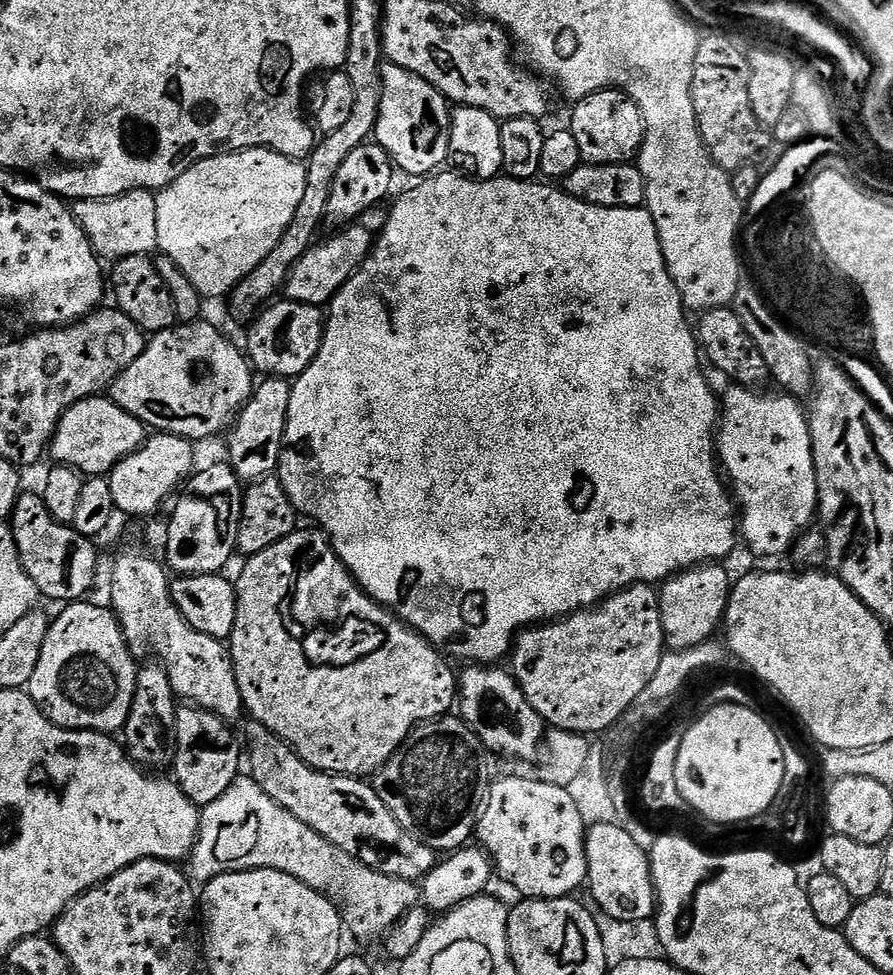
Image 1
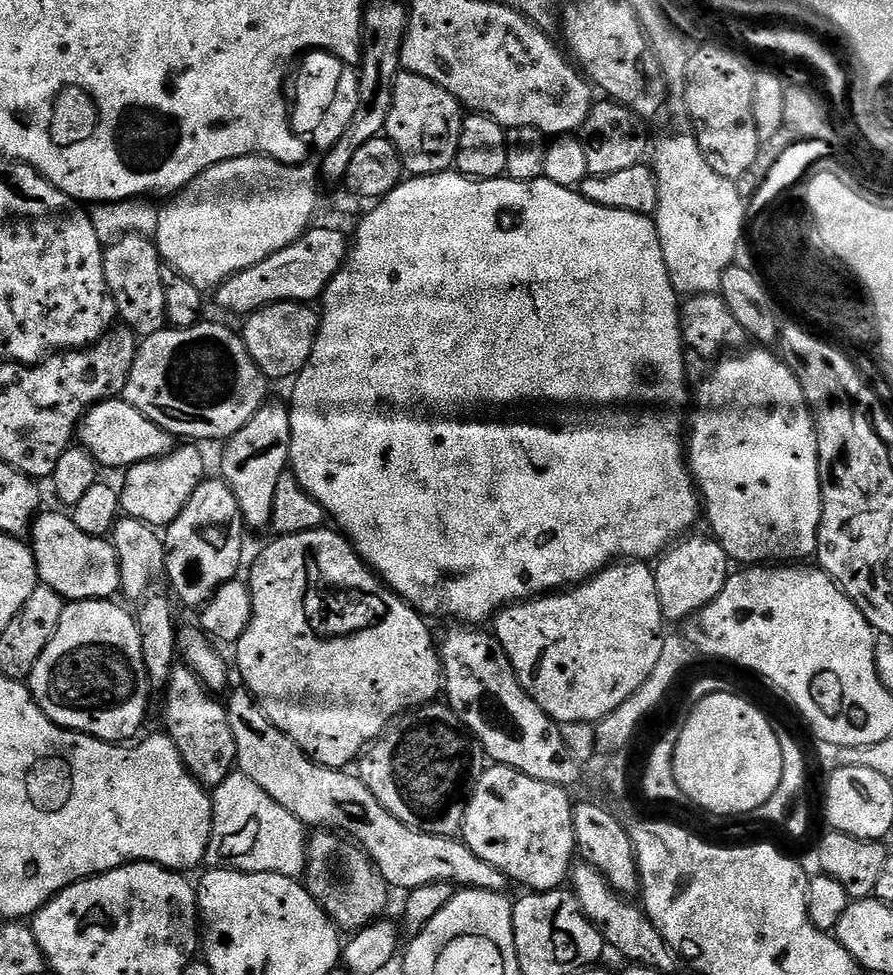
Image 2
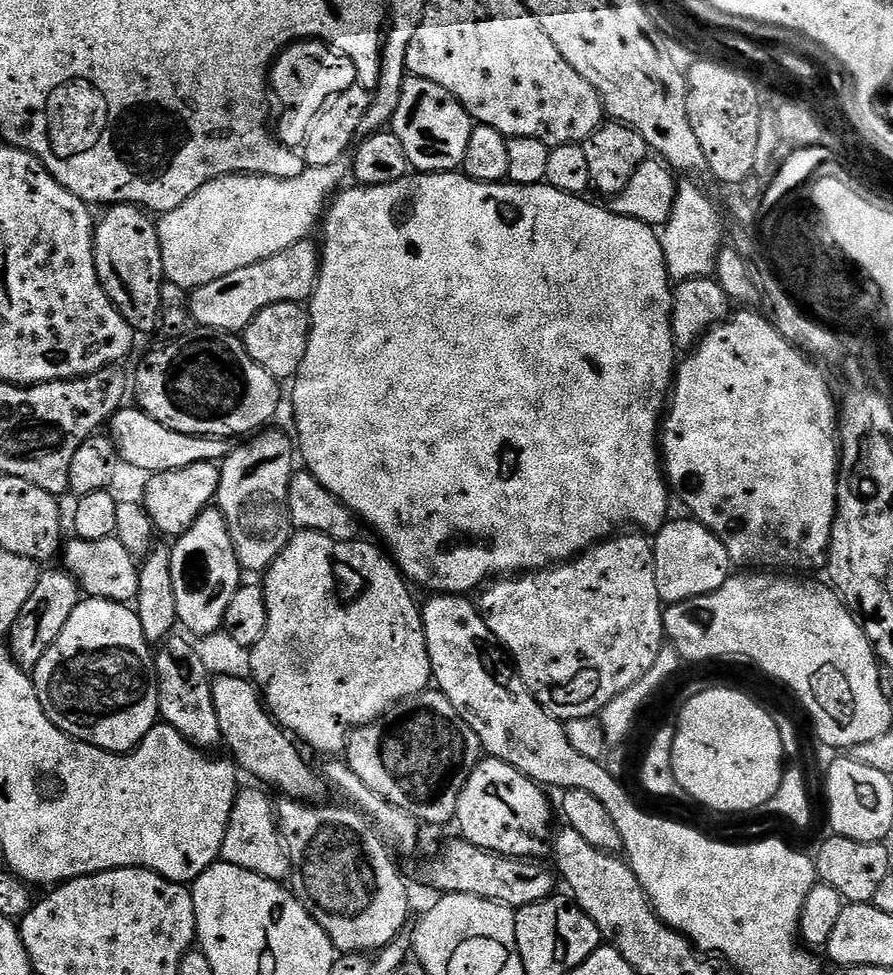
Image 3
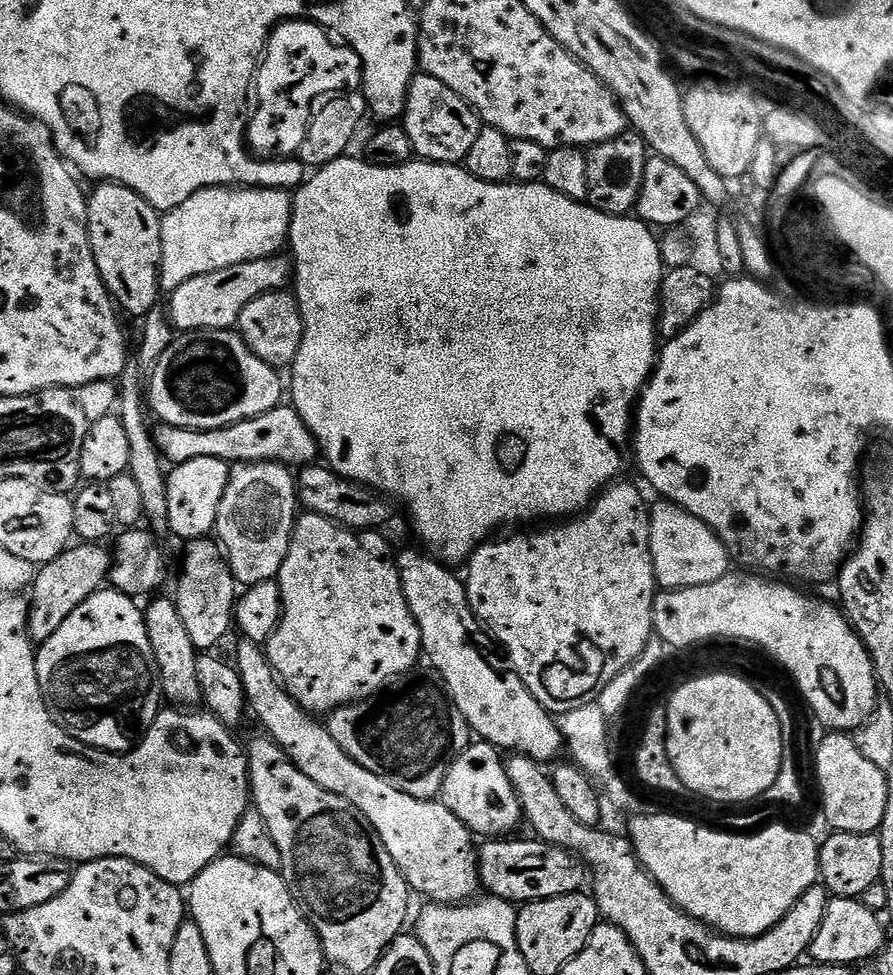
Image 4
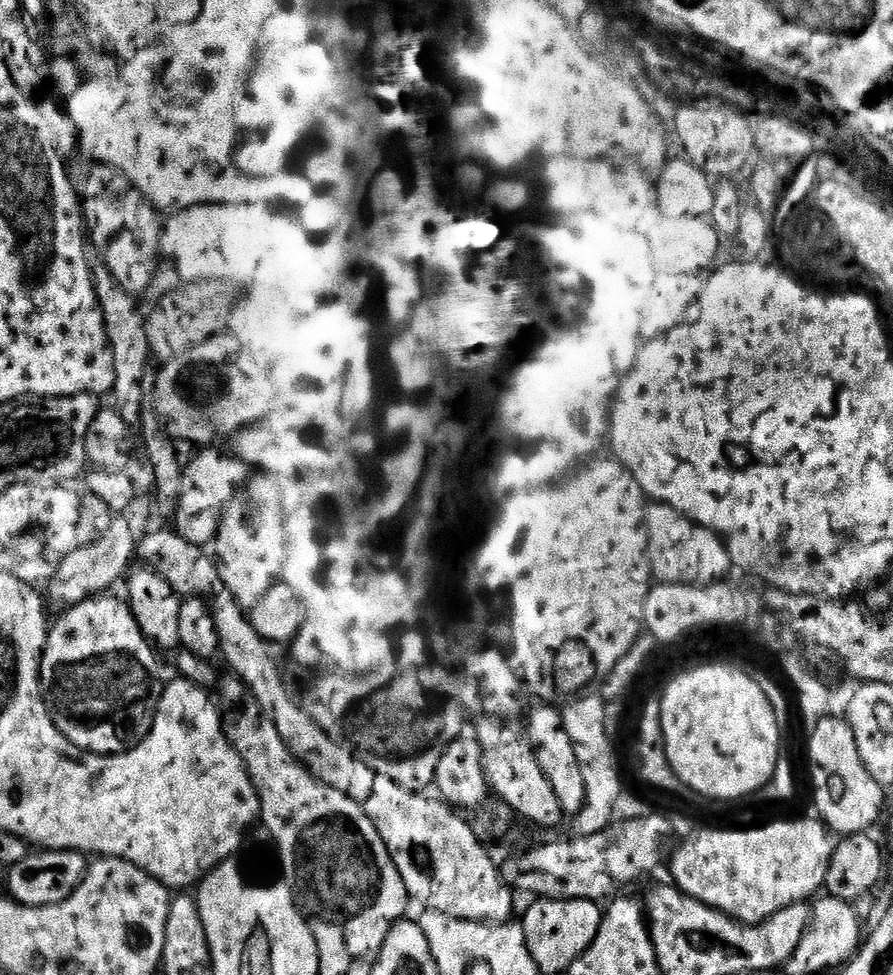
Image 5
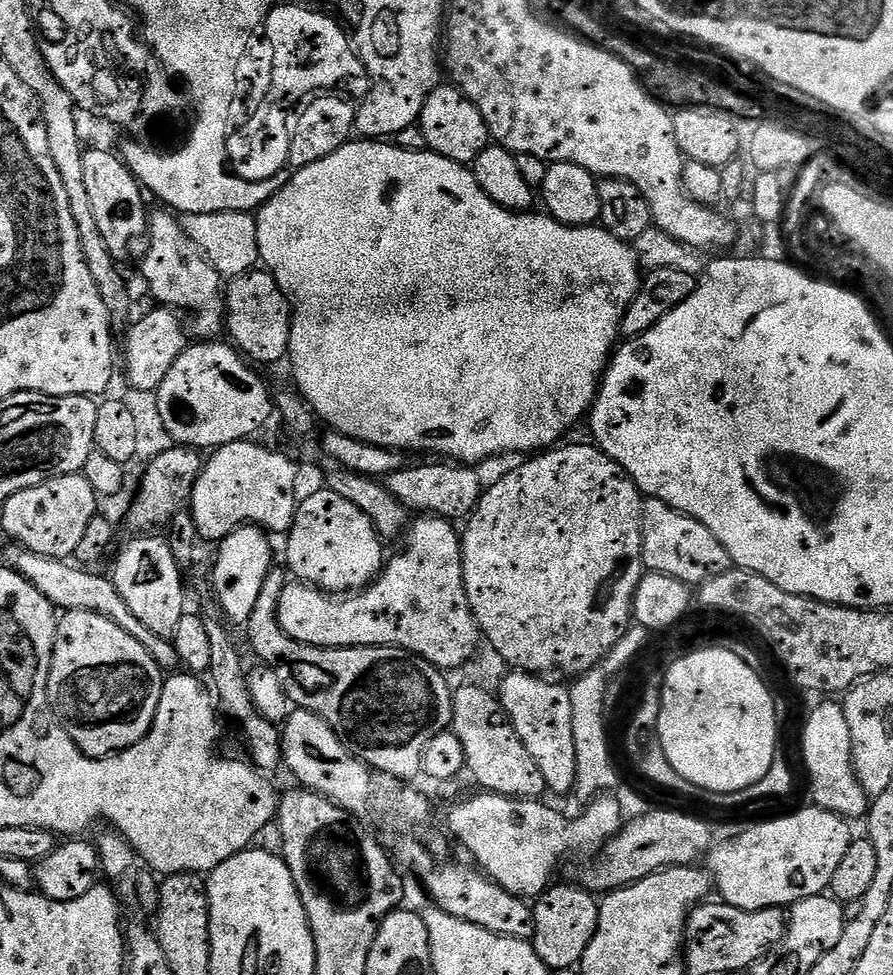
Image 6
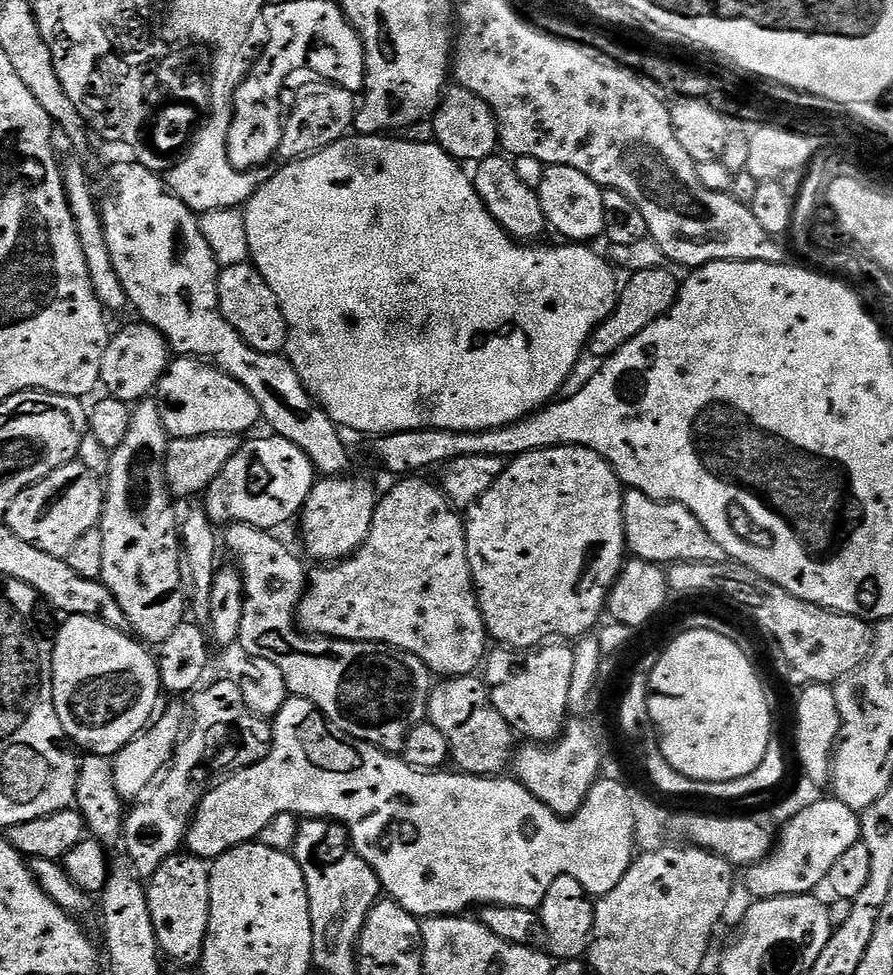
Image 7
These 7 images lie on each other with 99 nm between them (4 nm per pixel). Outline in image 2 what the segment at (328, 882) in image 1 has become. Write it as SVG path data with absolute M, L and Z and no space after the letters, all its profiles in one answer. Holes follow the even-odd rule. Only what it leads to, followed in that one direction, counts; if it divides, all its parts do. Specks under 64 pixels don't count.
M234 770L214 789L212 833L206 864L209 869L229 868L235 872L273 872L293 878L304 875L308 864L309 833L290 810L278 806L262 786Z

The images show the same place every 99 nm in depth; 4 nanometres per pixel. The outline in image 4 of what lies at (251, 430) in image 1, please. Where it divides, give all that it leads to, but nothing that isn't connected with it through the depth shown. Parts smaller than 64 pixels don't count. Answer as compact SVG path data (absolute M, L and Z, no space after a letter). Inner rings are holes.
M254 462L237 464L229 471L214 536L226 553L228 569L237 585L251 586L279 577L297 519L296 476L289 465Z

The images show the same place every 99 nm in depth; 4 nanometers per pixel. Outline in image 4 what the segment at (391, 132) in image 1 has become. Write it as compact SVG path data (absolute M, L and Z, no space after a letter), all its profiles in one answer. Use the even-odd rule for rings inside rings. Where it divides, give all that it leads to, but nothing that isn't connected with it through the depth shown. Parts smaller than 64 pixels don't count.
M417 74L413 76L408 87L408 97L404 103L402 127L412 143L412 151L421 160L432 160L436 164L460 164L467 161L470 146L474 146L474 138L478 138L482 121L476 115L476 109L470 107L446 82L438 82L438 78Z

